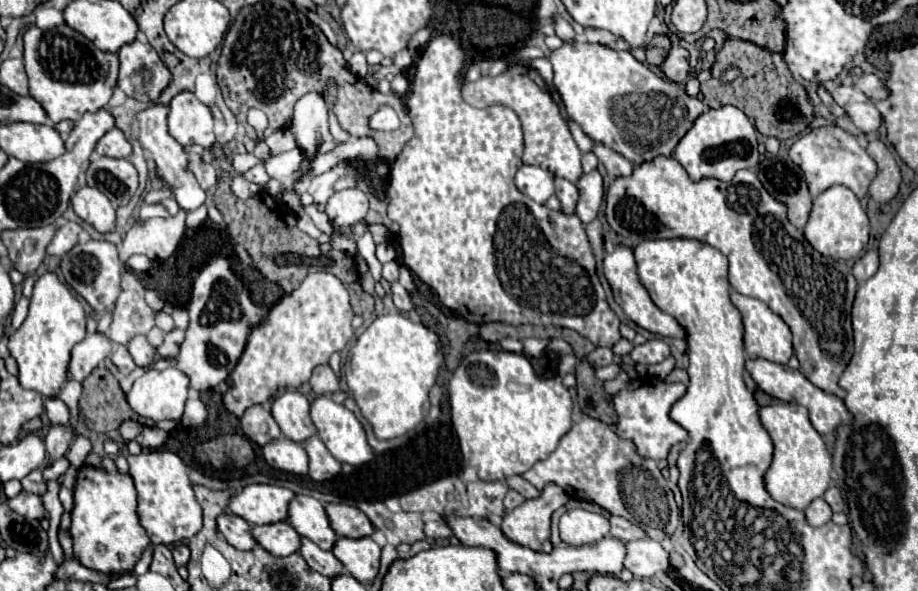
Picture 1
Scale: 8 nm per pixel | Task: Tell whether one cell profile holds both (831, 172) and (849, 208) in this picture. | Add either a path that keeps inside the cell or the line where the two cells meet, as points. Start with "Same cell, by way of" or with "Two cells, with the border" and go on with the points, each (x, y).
Two cells, with the border (812, 199), (832, 186), (842, 185), (852, 190), (862, 200)

